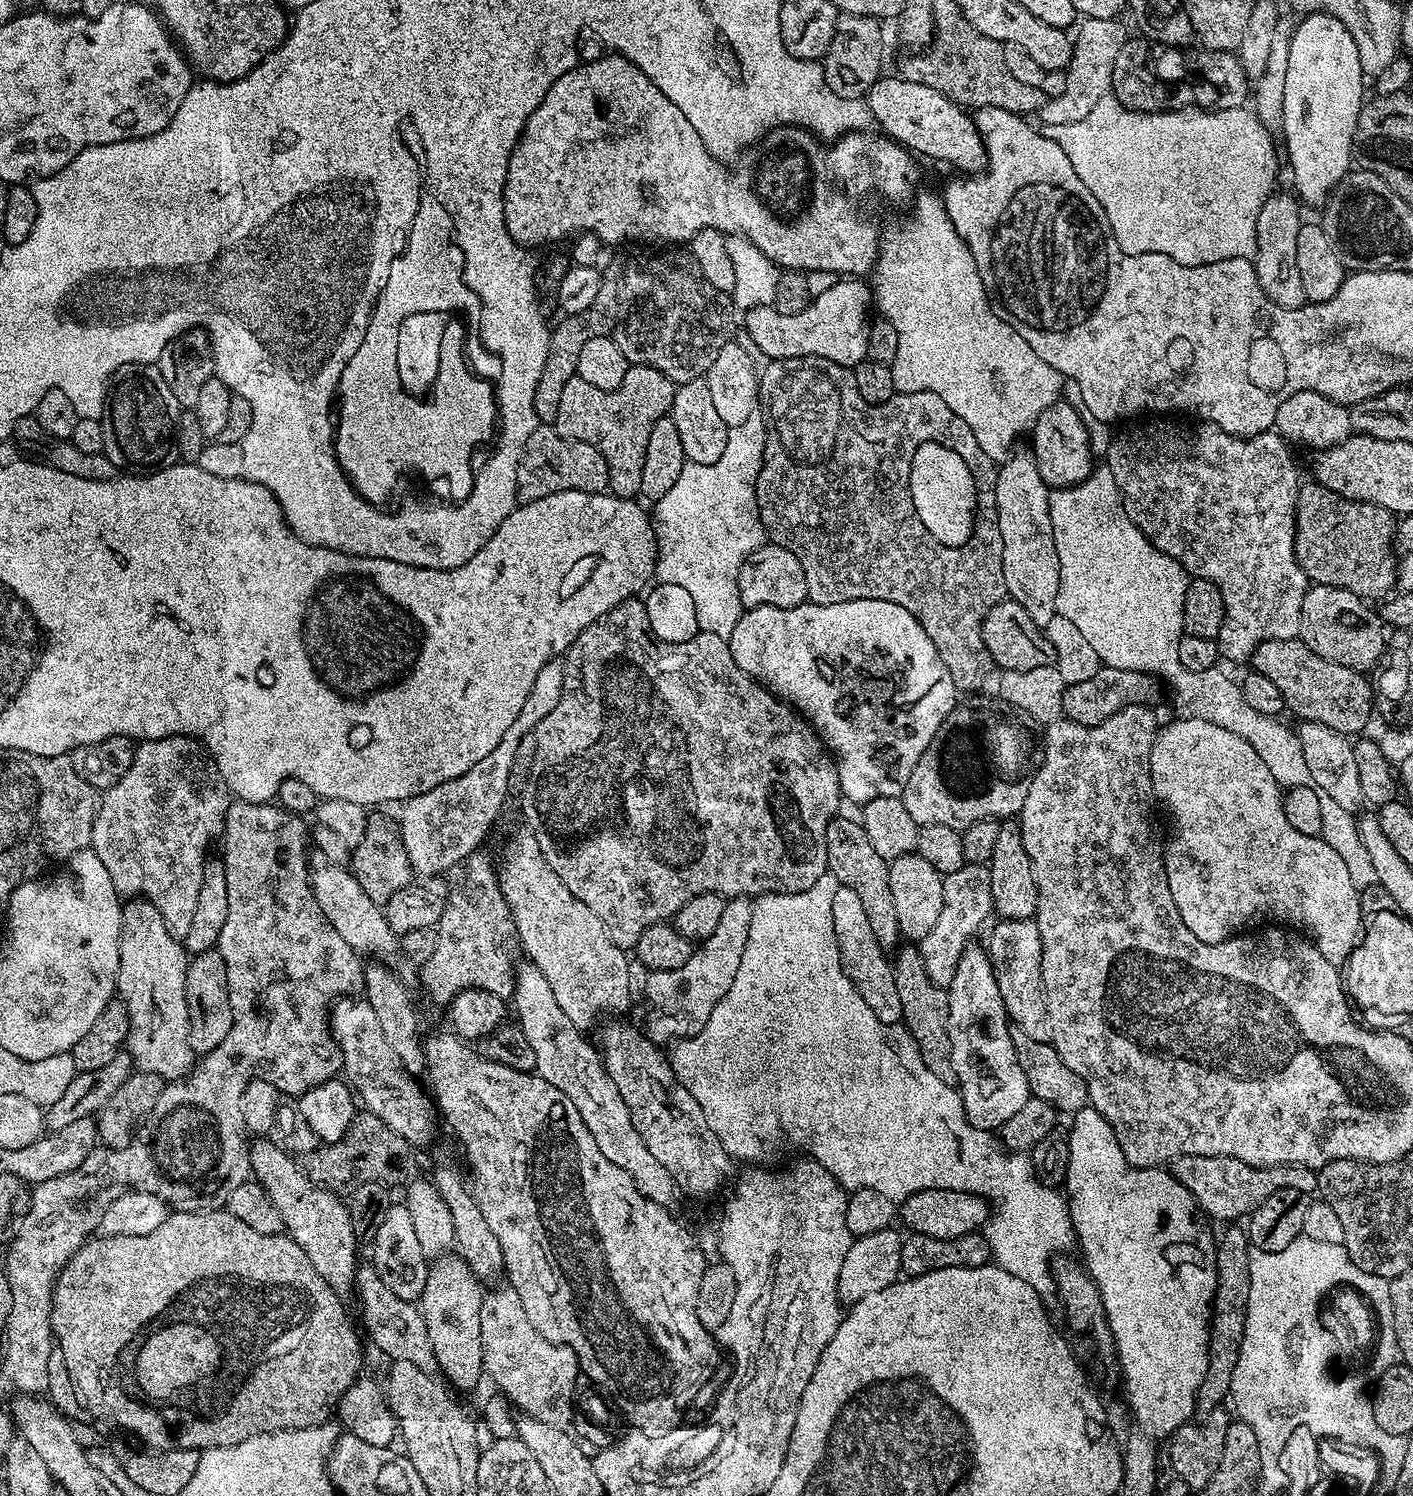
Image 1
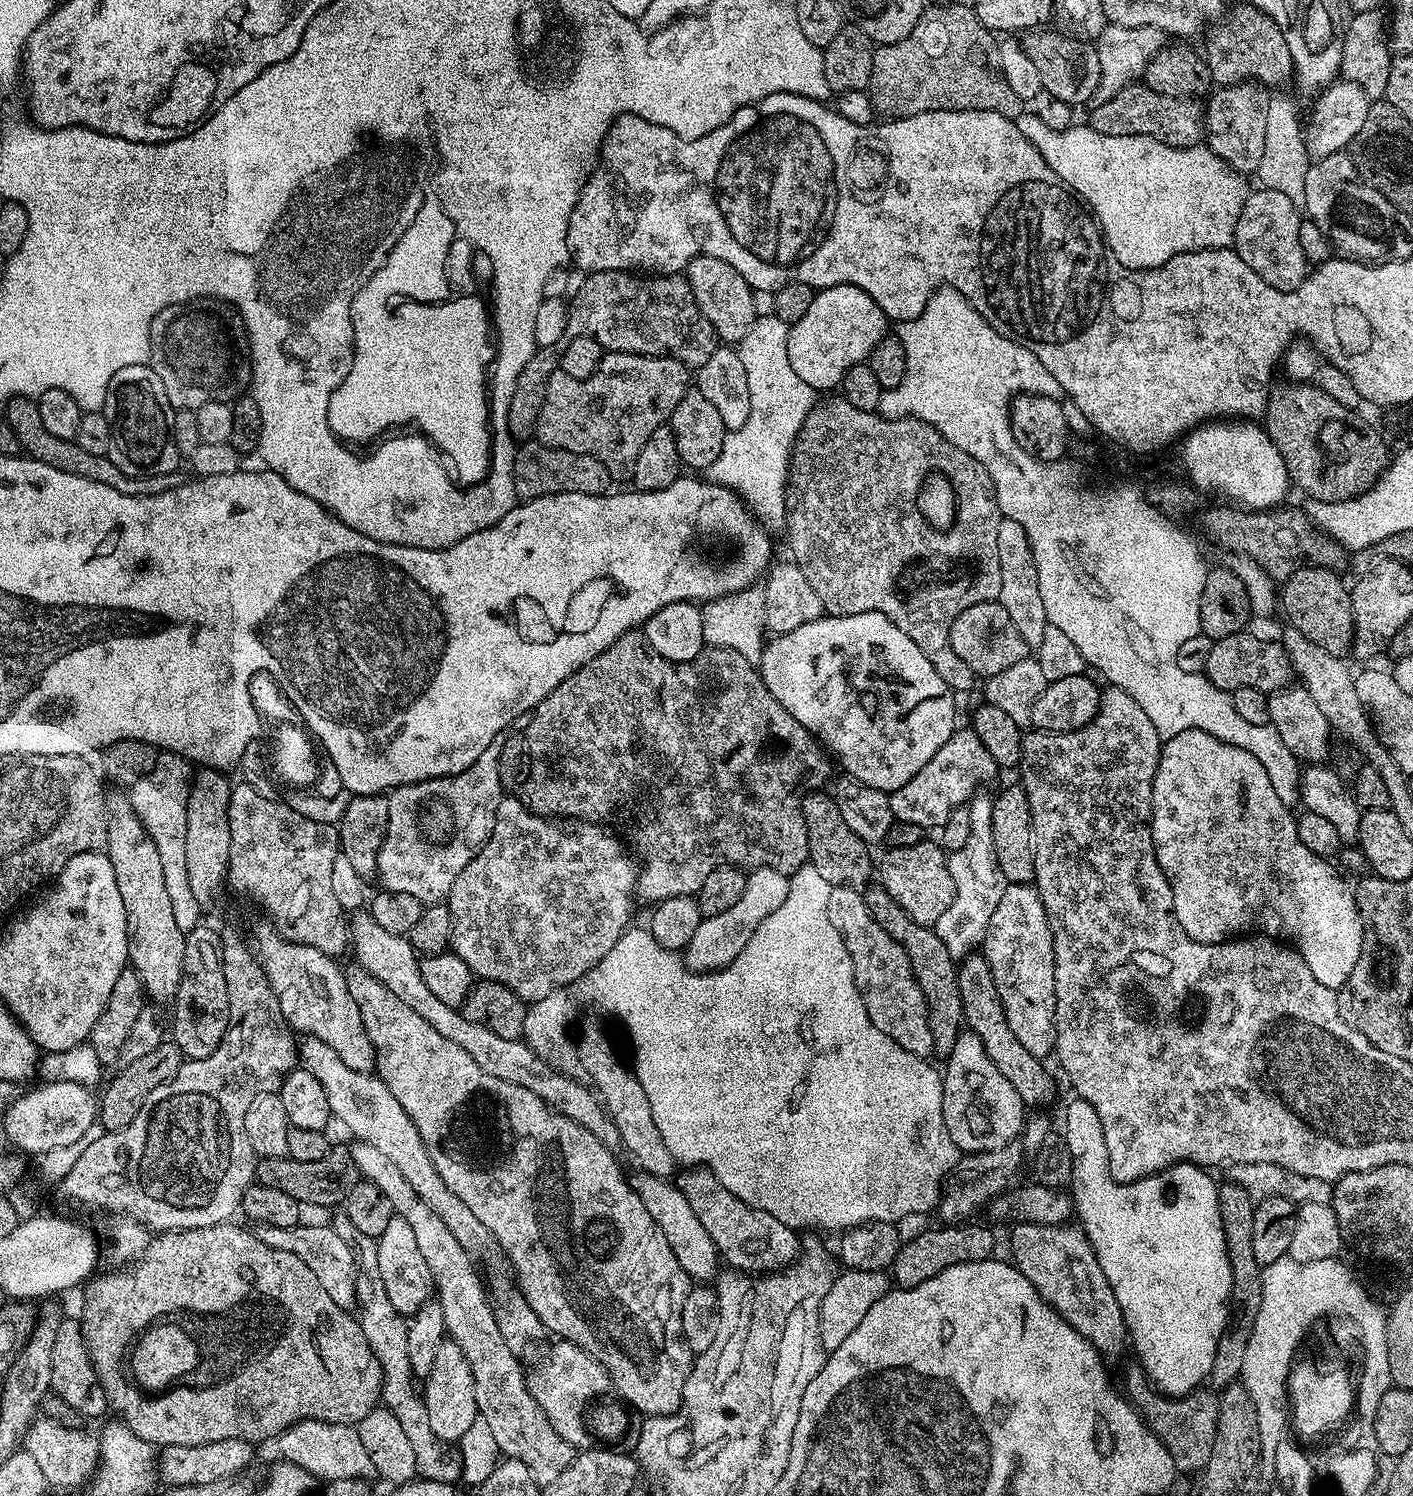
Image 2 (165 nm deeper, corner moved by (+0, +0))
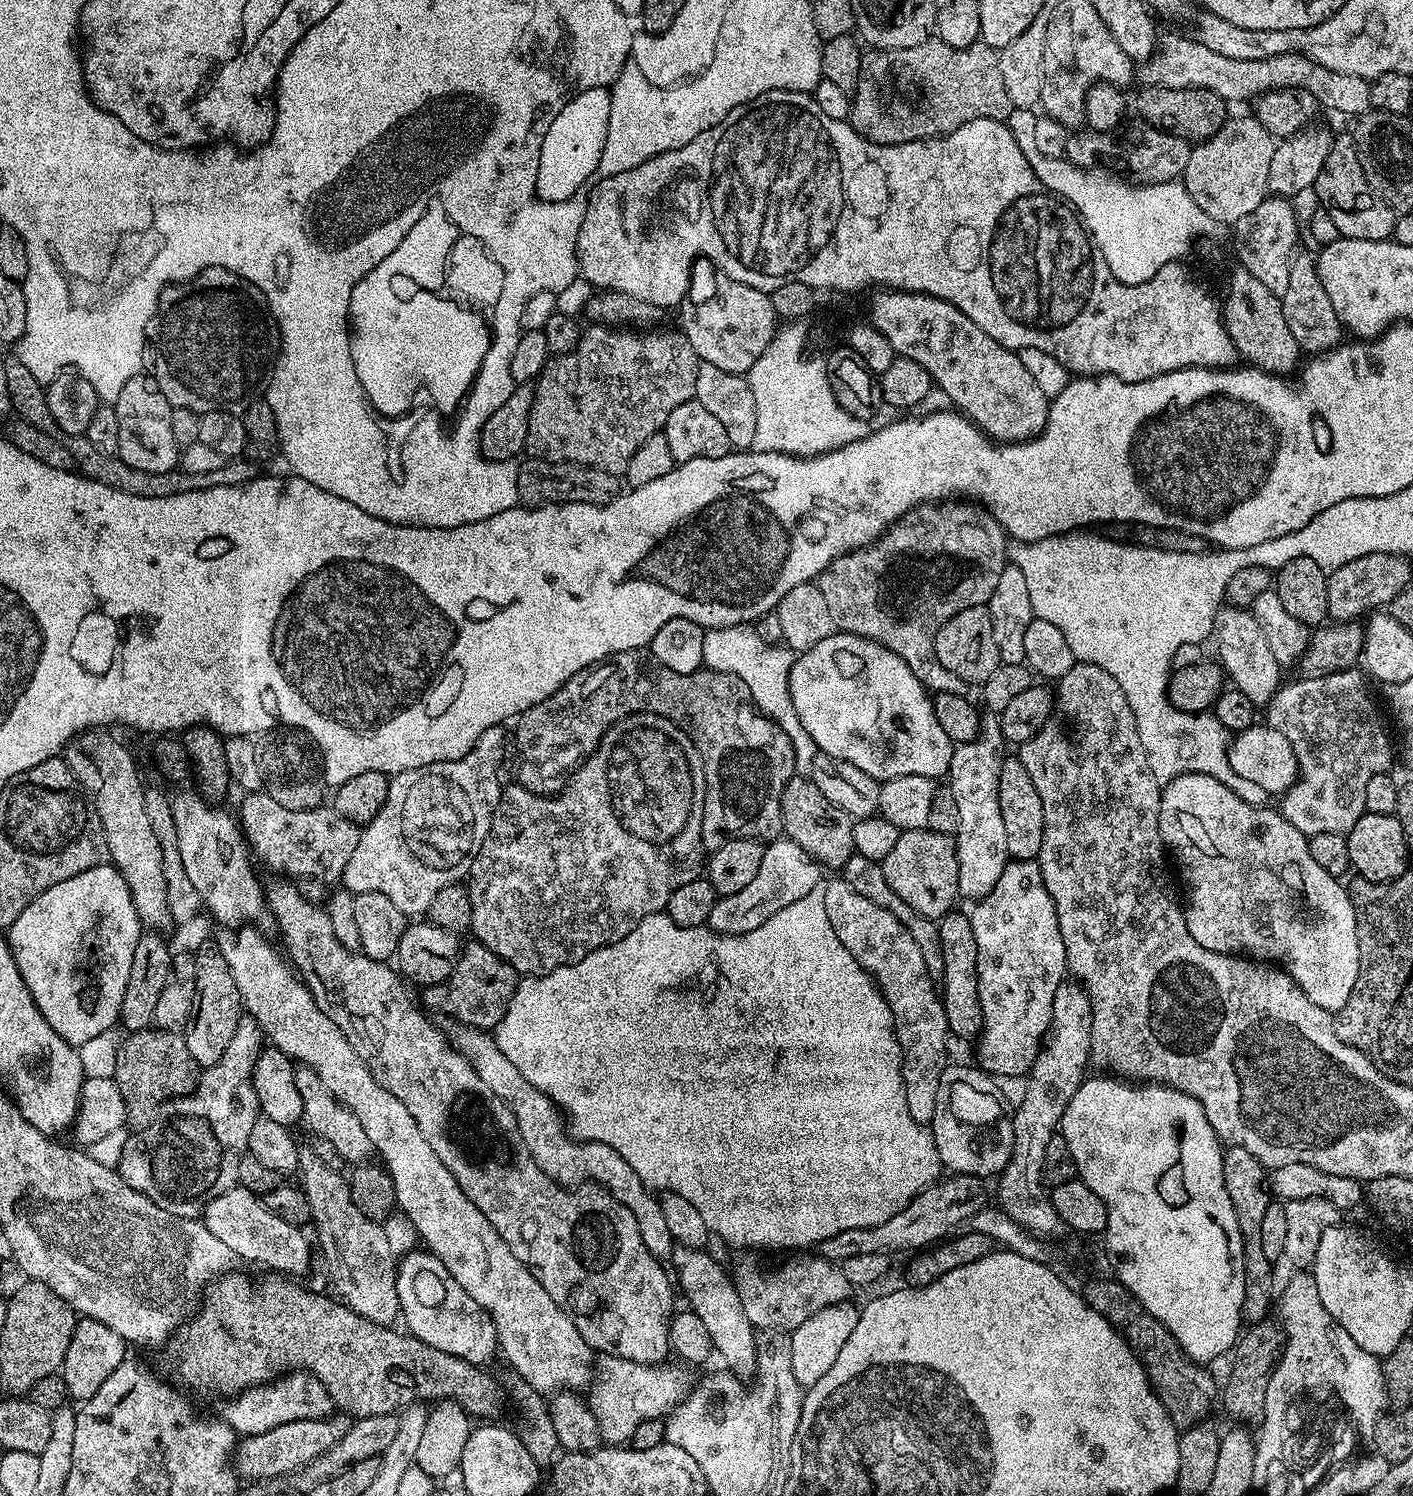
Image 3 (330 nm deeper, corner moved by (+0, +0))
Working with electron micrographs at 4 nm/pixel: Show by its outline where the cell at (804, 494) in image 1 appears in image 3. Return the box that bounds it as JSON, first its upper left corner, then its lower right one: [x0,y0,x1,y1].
[818,502,1006,696]

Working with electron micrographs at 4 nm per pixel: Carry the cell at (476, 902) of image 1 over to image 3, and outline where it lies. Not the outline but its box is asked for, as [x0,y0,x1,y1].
[466,712,706,977]

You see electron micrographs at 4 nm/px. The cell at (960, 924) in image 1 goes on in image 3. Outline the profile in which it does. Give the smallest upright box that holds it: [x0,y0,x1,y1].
[946,714,1010,898]

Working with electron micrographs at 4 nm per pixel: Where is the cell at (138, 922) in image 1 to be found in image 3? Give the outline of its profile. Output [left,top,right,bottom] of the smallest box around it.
[62,730,174,934]

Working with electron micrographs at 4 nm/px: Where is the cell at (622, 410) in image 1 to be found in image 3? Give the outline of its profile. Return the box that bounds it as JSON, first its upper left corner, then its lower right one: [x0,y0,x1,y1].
[524,322,702,474]

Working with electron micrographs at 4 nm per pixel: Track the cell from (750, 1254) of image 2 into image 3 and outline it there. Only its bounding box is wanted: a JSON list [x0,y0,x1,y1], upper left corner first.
[734,1254,853,1334]

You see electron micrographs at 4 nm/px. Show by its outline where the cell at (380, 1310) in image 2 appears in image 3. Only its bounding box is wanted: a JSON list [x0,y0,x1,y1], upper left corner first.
[298,1146,400,1325]

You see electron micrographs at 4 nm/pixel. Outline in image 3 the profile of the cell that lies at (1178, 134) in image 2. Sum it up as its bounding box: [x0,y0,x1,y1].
[1064,127,1193,184]

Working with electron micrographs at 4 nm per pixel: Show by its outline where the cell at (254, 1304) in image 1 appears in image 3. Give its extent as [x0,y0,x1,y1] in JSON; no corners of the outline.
[170,1270,506,1422]

